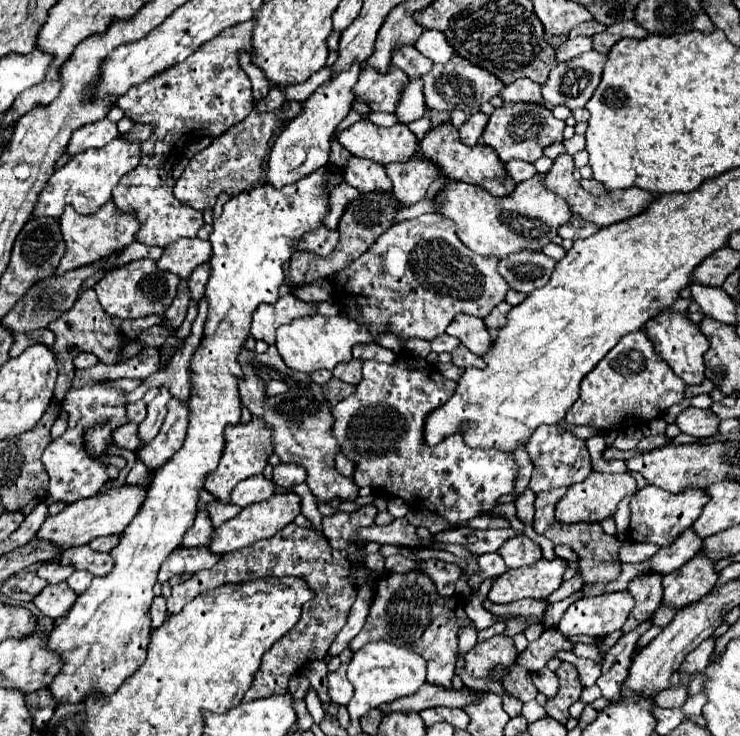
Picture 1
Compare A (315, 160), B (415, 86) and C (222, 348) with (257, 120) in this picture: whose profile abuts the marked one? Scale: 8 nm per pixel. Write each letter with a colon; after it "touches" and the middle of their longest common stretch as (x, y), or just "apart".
A: touches (270, 150)
B: apart
C: touches (241, 191)

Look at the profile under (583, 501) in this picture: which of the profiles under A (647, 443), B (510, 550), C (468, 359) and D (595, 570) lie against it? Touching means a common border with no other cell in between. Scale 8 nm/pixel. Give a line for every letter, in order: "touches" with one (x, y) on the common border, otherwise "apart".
A: apart
B: apart
C: apart
D: touches (570, 522)

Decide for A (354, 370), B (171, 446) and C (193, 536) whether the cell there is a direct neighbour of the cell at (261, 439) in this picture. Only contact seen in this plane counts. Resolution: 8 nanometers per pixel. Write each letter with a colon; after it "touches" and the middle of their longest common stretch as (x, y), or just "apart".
A: apart
B: apart
C: touches (211, 492)

